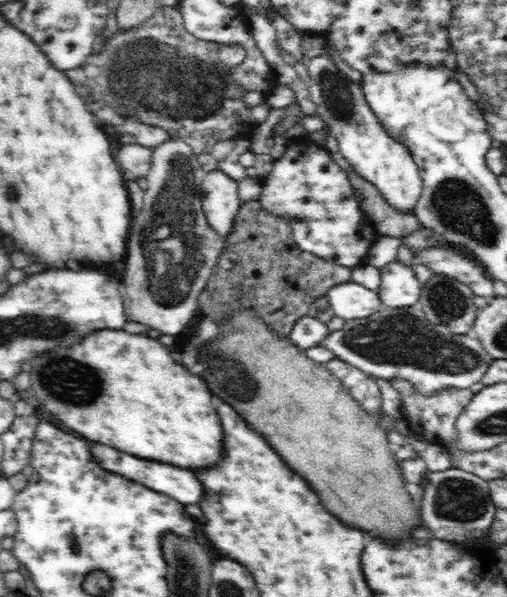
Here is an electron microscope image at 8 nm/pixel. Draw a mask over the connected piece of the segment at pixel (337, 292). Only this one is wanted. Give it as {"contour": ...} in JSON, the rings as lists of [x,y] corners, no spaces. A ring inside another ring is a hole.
{"contour":[[[352,280],[334,285],[326,293],[326,298],[334,315],[346,322],[368,318],[384,308],[376,290],[365,288]]]}

